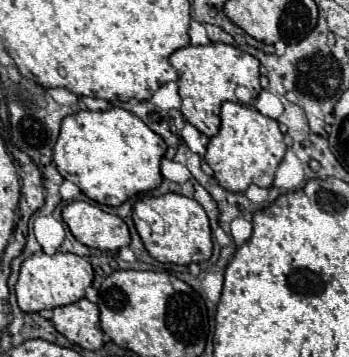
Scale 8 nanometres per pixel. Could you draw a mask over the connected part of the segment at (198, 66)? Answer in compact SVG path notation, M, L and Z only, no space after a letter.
M222 42L180 48L170 56L170 64L178 72L182 116L208 138L212 138L218 132L218 116L220 116L222 102L226 100L238 102L234 94L238 86L246 86L252 92L252 98L258 96L258 92L262 90L260 88L260 62L254 56L234 46L222 44Z

